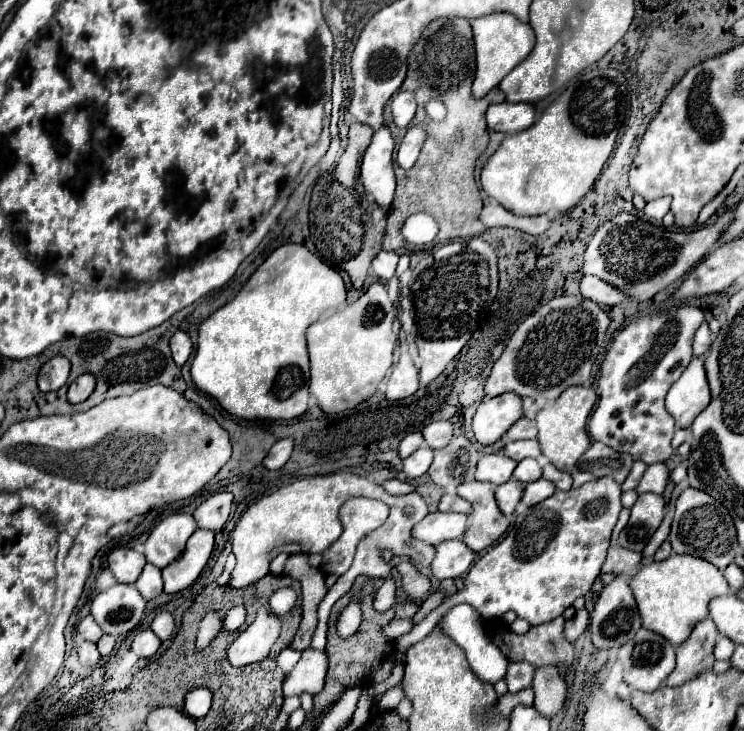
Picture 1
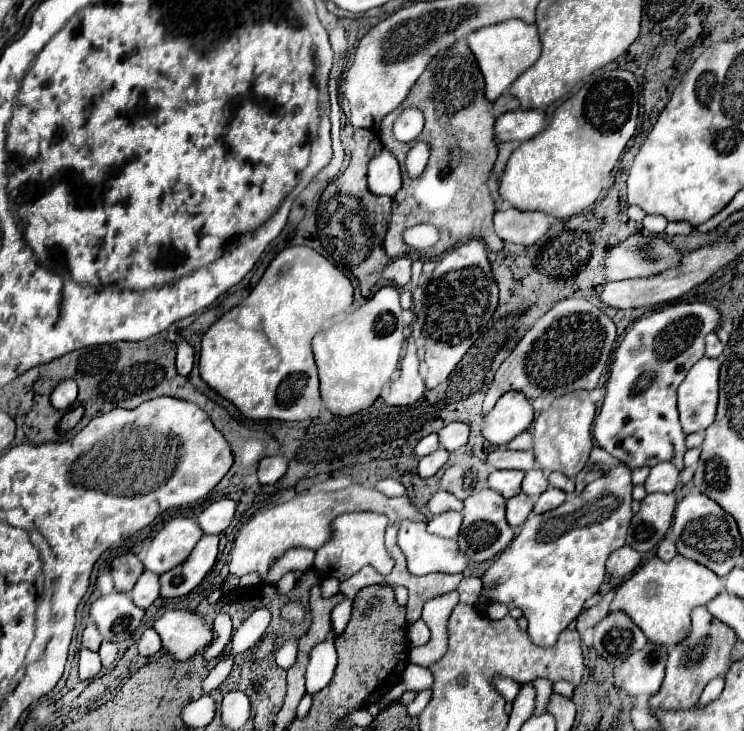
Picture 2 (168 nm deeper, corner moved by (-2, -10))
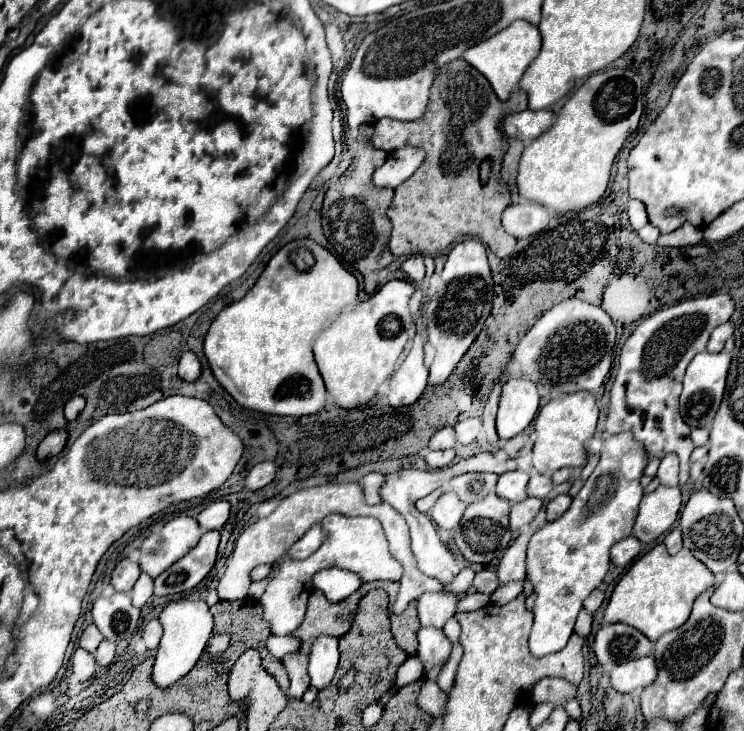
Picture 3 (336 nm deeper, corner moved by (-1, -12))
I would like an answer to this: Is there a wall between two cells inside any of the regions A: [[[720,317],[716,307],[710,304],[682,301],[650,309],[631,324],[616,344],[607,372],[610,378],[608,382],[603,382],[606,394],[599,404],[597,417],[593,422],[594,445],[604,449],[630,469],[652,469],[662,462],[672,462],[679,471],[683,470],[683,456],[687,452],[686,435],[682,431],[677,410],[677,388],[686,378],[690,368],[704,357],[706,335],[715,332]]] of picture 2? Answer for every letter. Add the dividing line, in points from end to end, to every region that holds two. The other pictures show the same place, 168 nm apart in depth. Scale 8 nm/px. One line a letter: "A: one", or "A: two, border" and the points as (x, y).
A: one

